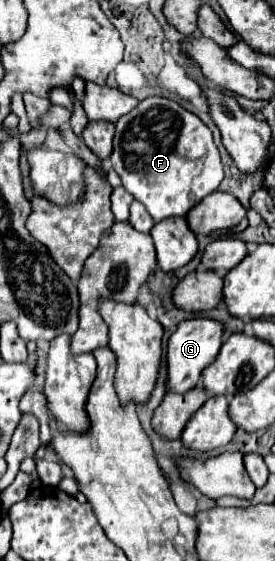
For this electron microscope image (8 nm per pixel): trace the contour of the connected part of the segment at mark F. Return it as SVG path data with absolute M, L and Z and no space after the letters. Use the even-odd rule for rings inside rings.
M165 97L143 99L115 123L111 161L123 187L145 205L155 223L173 215L187 215L203 197L217 191L223 179L221 157L209 127Z

